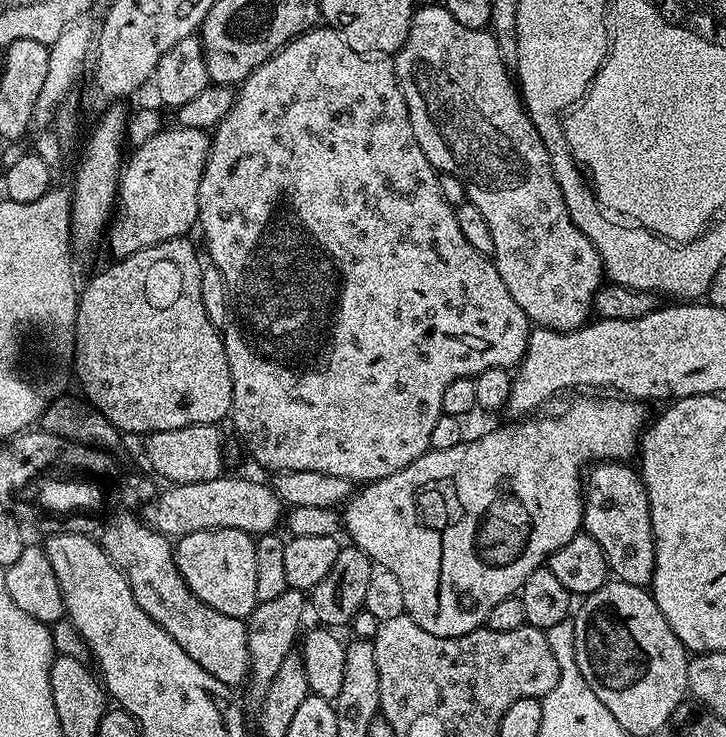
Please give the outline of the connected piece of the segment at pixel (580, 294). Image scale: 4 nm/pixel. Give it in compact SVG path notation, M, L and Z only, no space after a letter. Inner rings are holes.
M436 4L413 11L406 42L394 56L396 81L408 107L414 138L418 138L422 154L426 154L437 173L453 175L460 180L465 187L467 203L482 210L482 218L486 218L486 226L490 226L490 238L494 238L494 263L498 274L502 274L510 298L522 306L529 321L535 327L555 332L582 328L589 323L592 300L602 286L602 258L590 238L574 226L566 210L566 198L562 198L558 178L554 178L550 154L542 138L538 138L538 130L534 130L517 81L503 64L498 42L491 31L462 26L447 8Z

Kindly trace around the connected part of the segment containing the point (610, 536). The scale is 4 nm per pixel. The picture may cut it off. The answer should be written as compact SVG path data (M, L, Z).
M606 460L587 469L582 528L587 536L598 542L598 546L602 546L608 571L617 581L651 585L656 547L650 522L650 506L644 480L631 463Z

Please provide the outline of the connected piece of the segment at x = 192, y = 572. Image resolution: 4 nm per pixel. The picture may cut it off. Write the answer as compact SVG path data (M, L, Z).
M211 528L179 537L174 544L174 555L186 586L198 599L230 618L244 620L258 603L254 579L258 574L254 563L255 549L255 539L247 532Z

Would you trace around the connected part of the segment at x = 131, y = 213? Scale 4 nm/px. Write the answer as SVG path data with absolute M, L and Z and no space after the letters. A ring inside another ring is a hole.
M171 127L133 147L123 165L114 215L106 233L106 245L113 257L123 258L158 242L187 237L188 231L197 227L198 194L208 161L210 136L202 129Z

